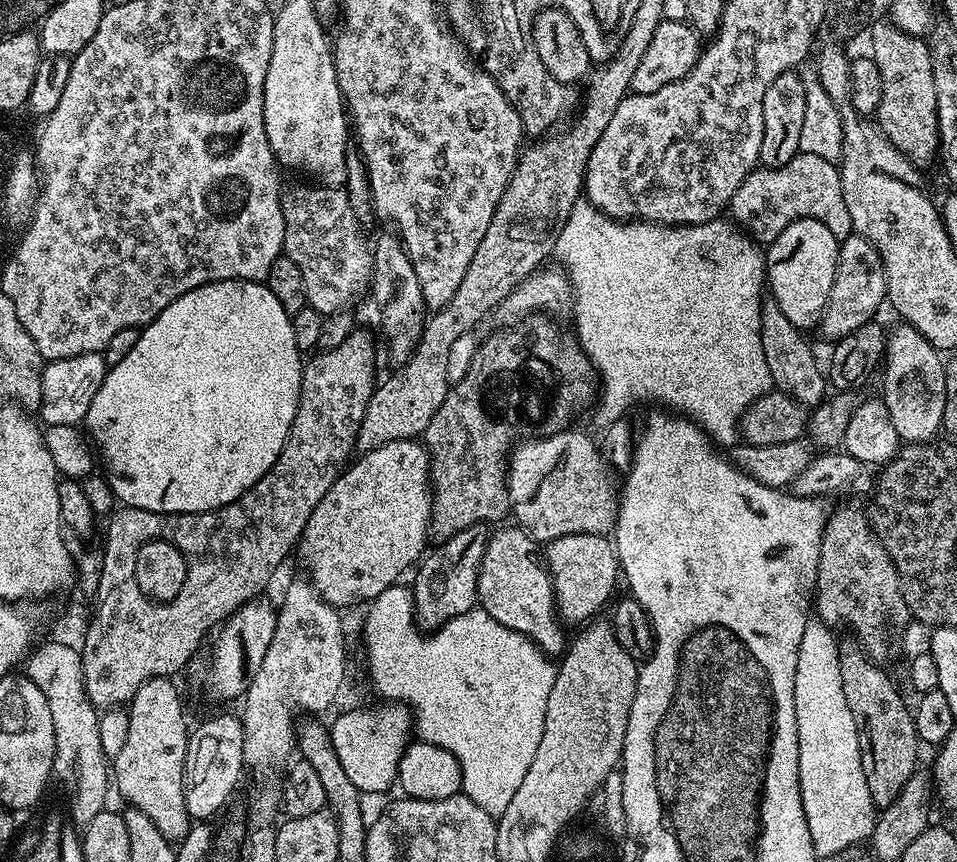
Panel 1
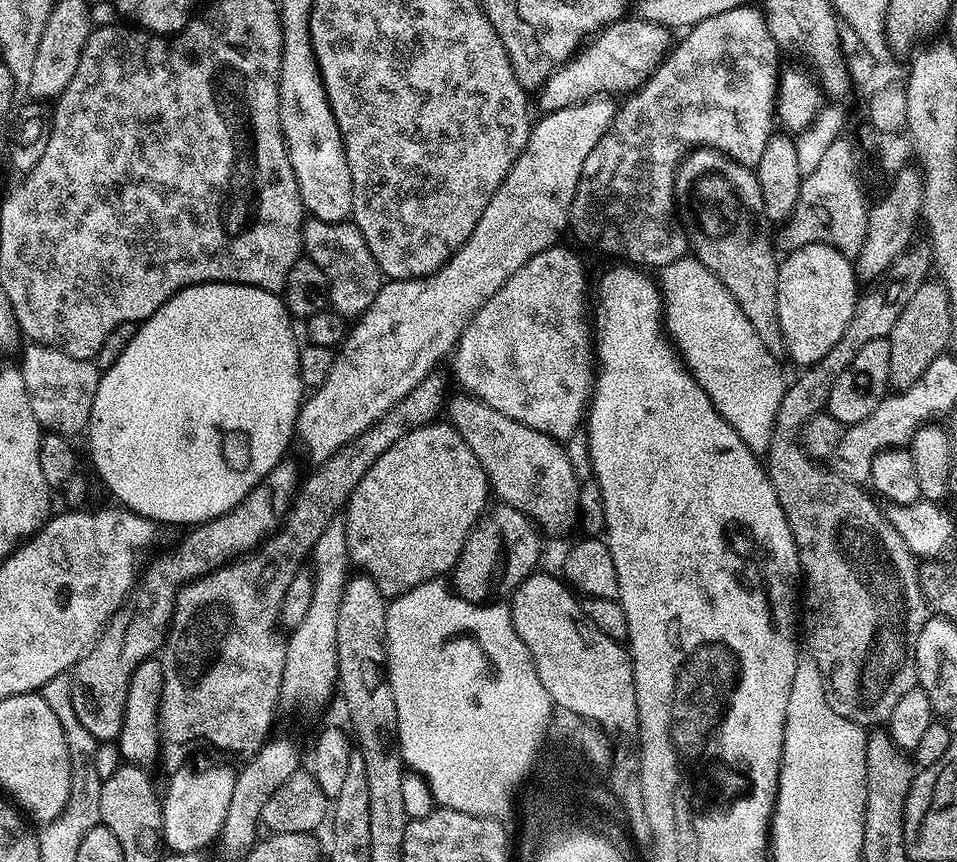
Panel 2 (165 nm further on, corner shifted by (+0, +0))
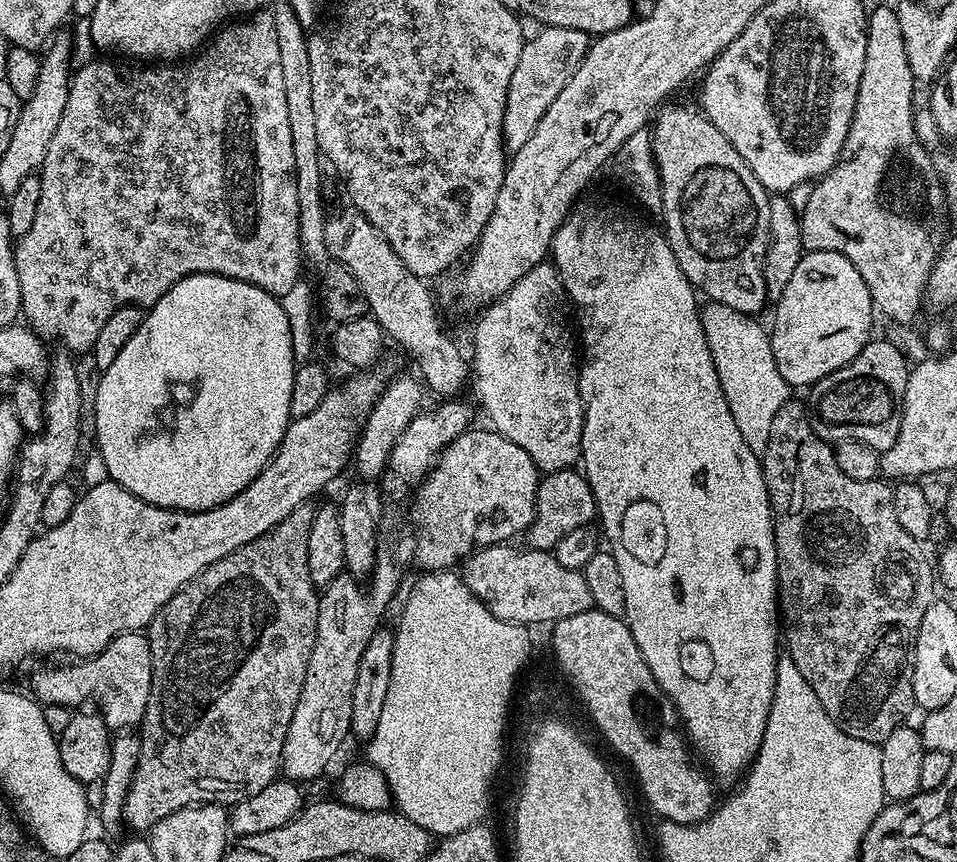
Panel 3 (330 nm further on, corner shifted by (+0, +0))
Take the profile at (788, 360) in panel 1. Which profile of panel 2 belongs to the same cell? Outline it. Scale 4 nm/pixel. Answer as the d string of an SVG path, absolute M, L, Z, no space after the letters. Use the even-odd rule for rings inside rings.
M697 148L684 157L684 161L676 170L674 200L679 207L680 204L684 207L681 212L679 209L678 216L679 219L680 216L684 219L682 227L688 236L691 255L710 269L726 286L726 290L730 290L742 314L750 318L750 326L754 326L758 338L764 340L770 354L777 358L783 357L786 349L782 326L778 322L778 256L772 253L773 237L771 240L764 229L766 217L762 190L758 186L755 171L749 165L739 164L737 160L716 148Z

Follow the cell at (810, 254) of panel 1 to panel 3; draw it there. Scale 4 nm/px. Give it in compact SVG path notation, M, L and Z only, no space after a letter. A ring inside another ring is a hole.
M805 251L794 270L794 275L790 278L790 283L786 285L786 290L782 290L782 298L775 301L774 308L776 317L772 320L772 328L770 324L774 362L778 366L778 374L782 374L782 378L786 378L786 382L793 389L807 389L822 378L834 374L834 370L849 364L873 335L874 305L870 298L870 290L866 290L862 274L858 274L852 263L837 252Z

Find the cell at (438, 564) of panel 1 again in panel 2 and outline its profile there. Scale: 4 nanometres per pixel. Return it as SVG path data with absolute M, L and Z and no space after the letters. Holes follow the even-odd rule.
M503 502L495 506L496 509L493 507L476 523L450 573L450 584L454 591L475 604L495 601L503 597L500 596L503 592L511 593L516 585L537 571L539 564L536 563L539 562L540 551L544 548L537 524L525 512Z

